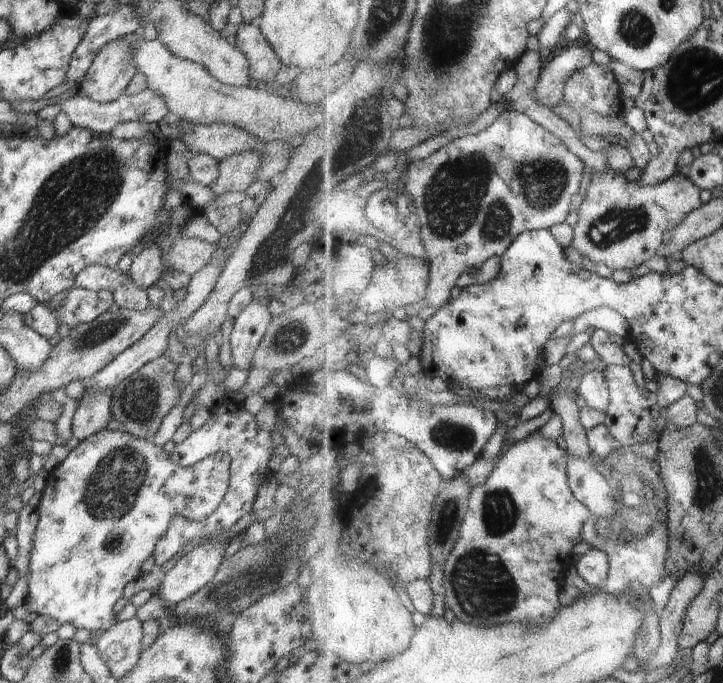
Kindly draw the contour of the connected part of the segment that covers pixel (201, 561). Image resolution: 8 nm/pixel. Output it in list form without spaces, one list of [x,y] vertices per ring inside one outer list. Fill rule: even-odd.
[[[218,542],[205,543],[189,549],[168,572],[165,573],[157,593],[171,608],[199,592],[216,575],[226,546]]]

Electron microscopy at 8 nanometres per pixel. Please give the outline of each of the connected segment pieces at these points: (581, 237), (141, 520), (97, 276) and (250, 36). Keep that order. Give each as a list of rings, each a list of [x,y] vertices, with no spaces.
[[[608,166],[605,172],[593,177],[587,197],[578,211],[580,222],[575,227],[575,238],[572,246],[585,258],[590,266],[601,262],[613,271],[638,268],[658,255],[664,244],[663,235],[665,232],[674,232],[688,214],[703,206],[704,203],[700,198],[702,192],[700,191],[701,189],[682,172],[678,172],[666,183],[658,184],[656,187],[649,187],[639,183],[632,183],[626,174],[616,172],[616,170],[612,170]]]
[[[105,429],[90,436],[87,440],[81,441],[62,463],[45,476],[46,488],[42,492],[42,499],[36,509],[39,520],[30,552],[28,595],[25,599],[28,611],[41,616],[48,616],[48,618],[56,620],[59,625],[70,624],[76,630],[84,629],[88,632],[103,633],[112,627],[118,621],[114,613],[114,605],[124,596],[123,591],[126,584],[142,575],[143,563],[155,552],[156,544],[167,532],[172,516],[181,515],[192,521],[204,521],[204,518],[211,516],[220,507],[229,488],[230,464],[230,458],[219,453],[208,456],[193,466],[180,467],[169,458],[162,447],[156,446],[152,440],[139,440],[121,431],[112,432]]]
[[[87,265],[75,279],[75,286],[88,291],[110,290],[114,291],[125,278],[118,269],[101,265]]]
[[[242,22],[239,25],[236,39],[236,48],[248,60],[252,80],[257,84],[273,82],[282,64],[266,43],[256,24],[248,25]]]

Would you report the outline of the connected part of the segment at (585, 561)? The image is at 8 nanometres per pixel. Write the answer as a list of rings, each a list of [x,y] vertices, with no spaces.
[[[594,547],[581,558],[577,567],[586,582],[604,590],[611,574],[611,558],[605,551]]]

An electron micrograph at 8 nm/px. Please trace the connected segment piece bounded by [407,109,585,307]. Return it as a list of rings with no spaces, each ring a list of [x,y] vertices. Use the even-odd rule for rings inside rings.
[[[506,110],[499,116],[495,116],[492,125],[483,132],[476,135],[468,135],[463,138],[454,139],[448,146],[440,149],[426,159],[416,161],[412,164],[410,171],[408,171],[409,182],[407,185],[408,193],[413,198],[419,212],[419,219],[422,223],[423,242],[425,243],[428,252],[428,262],[431,264],[431,288],[429,291],[428,300],[425,304],[439,307],[446,305],[452,299],[452,290],[457,286],[460,276],[464,272],[474,274],[476,268],[481,269],[482,264],[492,258],[492,256],[499,256],[503,258],[506,252],[512,247],[517,239],[524,232],[535,229],[550,230],[558,224],[567,223],[568,218],[574,210],[575,202],[578,199],[577,195],[582,188],[584,182],[584,162],[568,149],[556,134],[537,124],[530,116],[525,113],[514,110]]]

